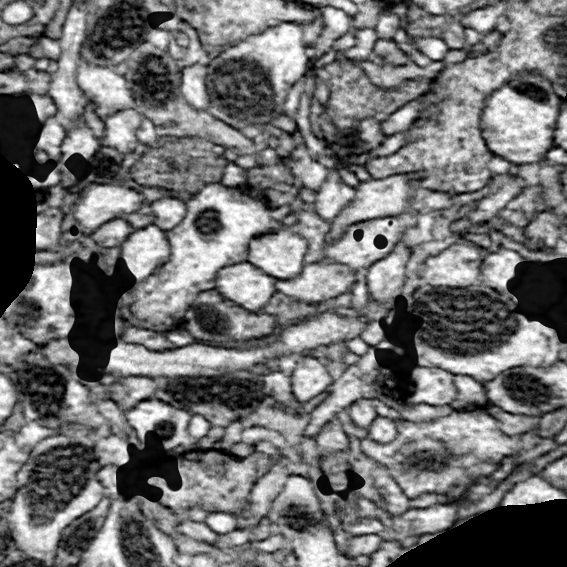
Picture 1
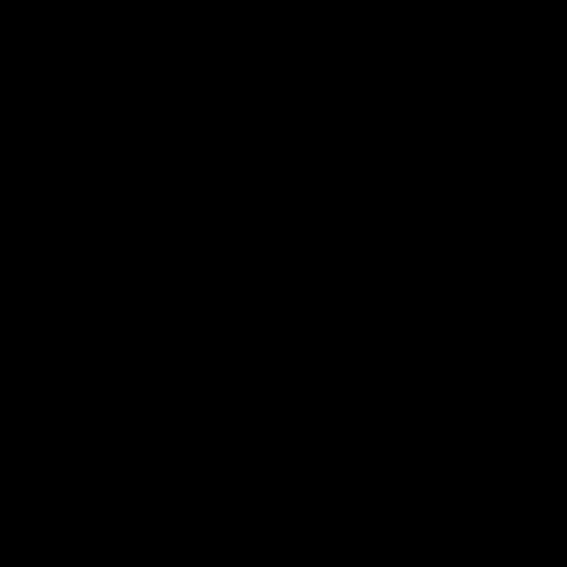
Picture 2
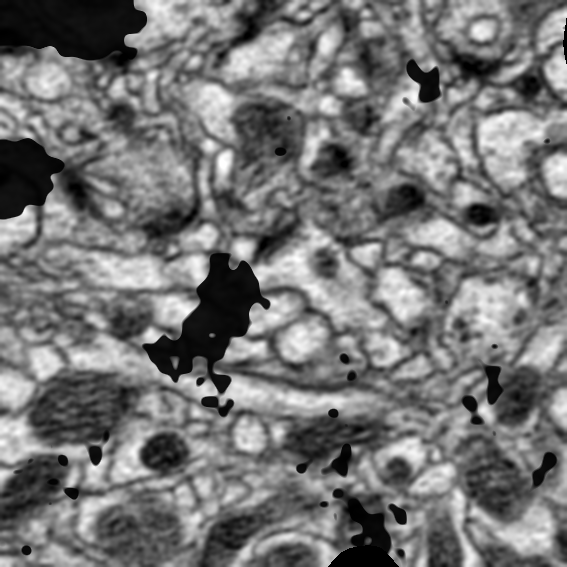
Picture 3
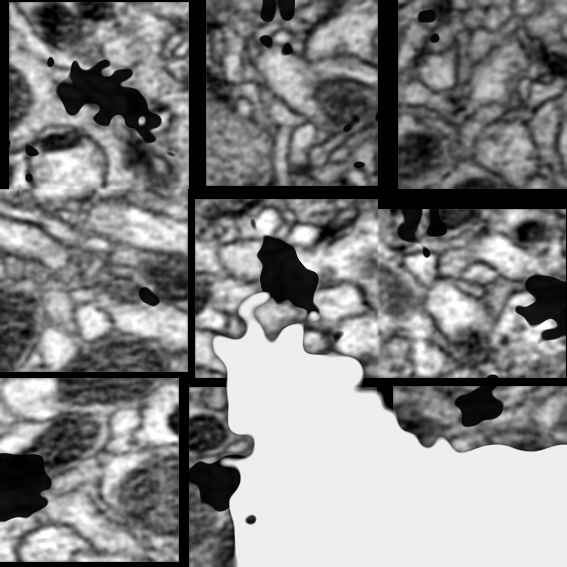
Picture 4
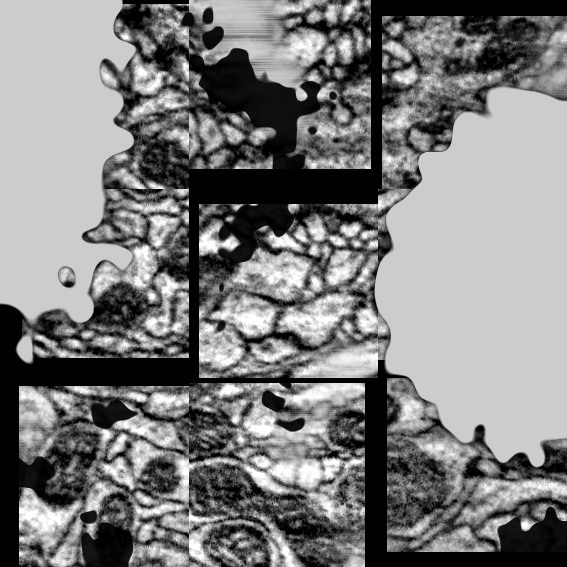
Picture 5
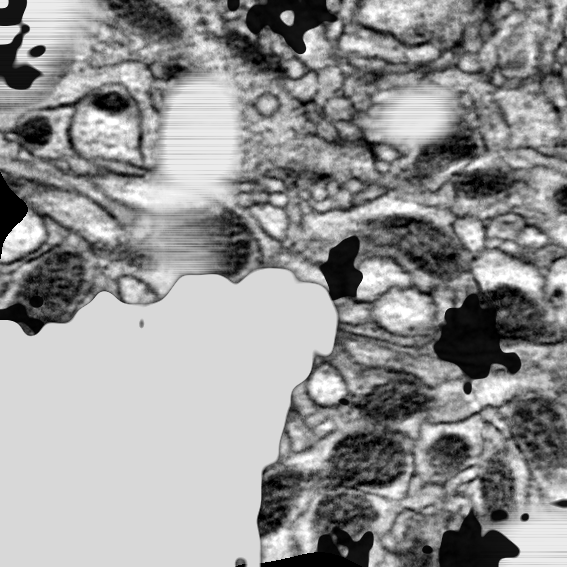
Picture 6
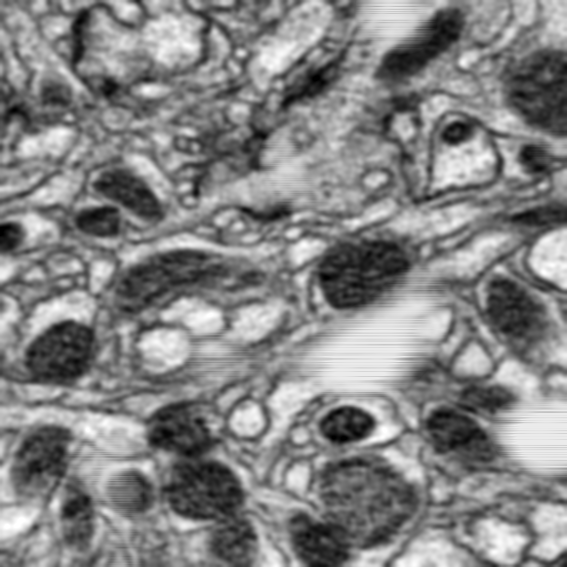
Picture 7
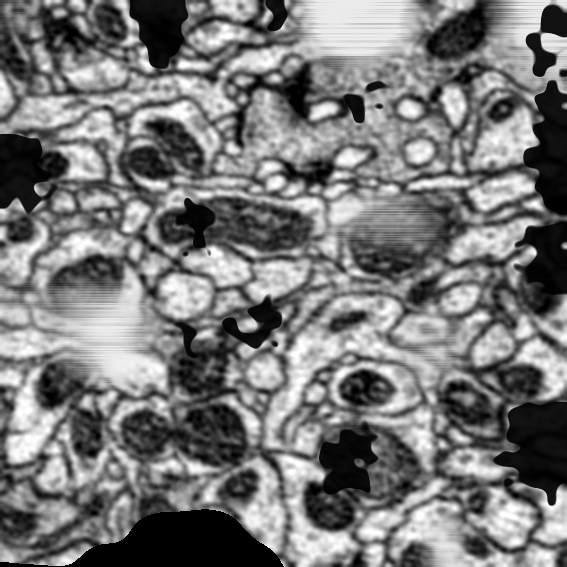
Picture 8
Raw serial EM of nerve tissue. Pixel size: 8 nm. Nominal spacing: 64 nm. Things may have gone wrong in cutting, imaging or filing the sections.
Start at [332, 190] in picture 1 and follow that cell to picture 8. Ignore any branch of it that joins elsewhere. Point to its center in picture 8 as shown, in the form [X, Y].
[349, 208]

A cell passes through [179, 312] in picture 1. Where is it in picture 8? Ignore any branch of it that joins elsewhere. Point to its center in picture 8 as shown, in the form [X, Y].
[261, 227]

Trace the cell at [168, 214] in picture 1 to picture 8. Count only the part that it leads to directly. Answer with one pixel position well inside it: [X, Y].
[136, 215]

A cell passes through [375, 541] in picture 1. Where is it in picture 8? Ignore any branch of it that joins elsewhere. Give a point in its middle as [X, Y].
[379, 523]

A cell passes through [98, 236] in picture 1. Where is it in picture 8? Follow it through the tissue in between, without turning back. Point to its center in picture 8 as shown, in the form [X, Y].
[63, 201]

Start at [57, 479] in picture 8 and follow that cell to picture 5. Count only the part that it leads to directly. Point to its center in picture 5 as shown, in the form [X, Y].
[67, 554]

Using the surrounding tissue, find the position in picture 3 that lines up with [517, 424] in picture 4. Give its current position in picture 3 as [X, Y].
[462, 420]

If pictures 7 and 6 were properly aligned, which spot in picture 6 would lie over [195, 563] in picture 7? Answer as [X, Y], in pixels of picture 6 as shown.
[381, 528]

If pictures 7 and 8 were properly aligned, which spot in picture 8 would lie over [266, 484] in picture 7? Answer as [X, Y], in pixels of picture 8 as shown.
[276, 439]

